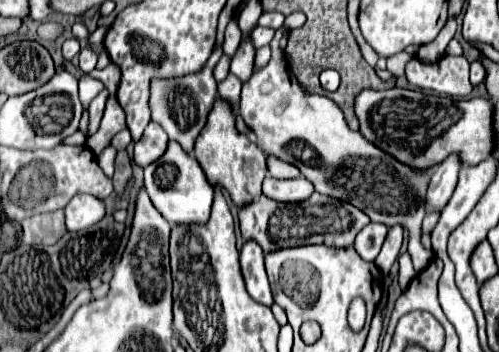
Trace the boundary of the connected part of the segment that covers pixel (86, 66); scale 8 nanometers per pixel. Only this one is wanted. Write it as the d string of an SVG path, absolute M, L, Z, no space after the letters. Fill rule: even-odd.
M81 50L79 54L79 68L84 72L90 72L95 69L98 55L91 50Z

